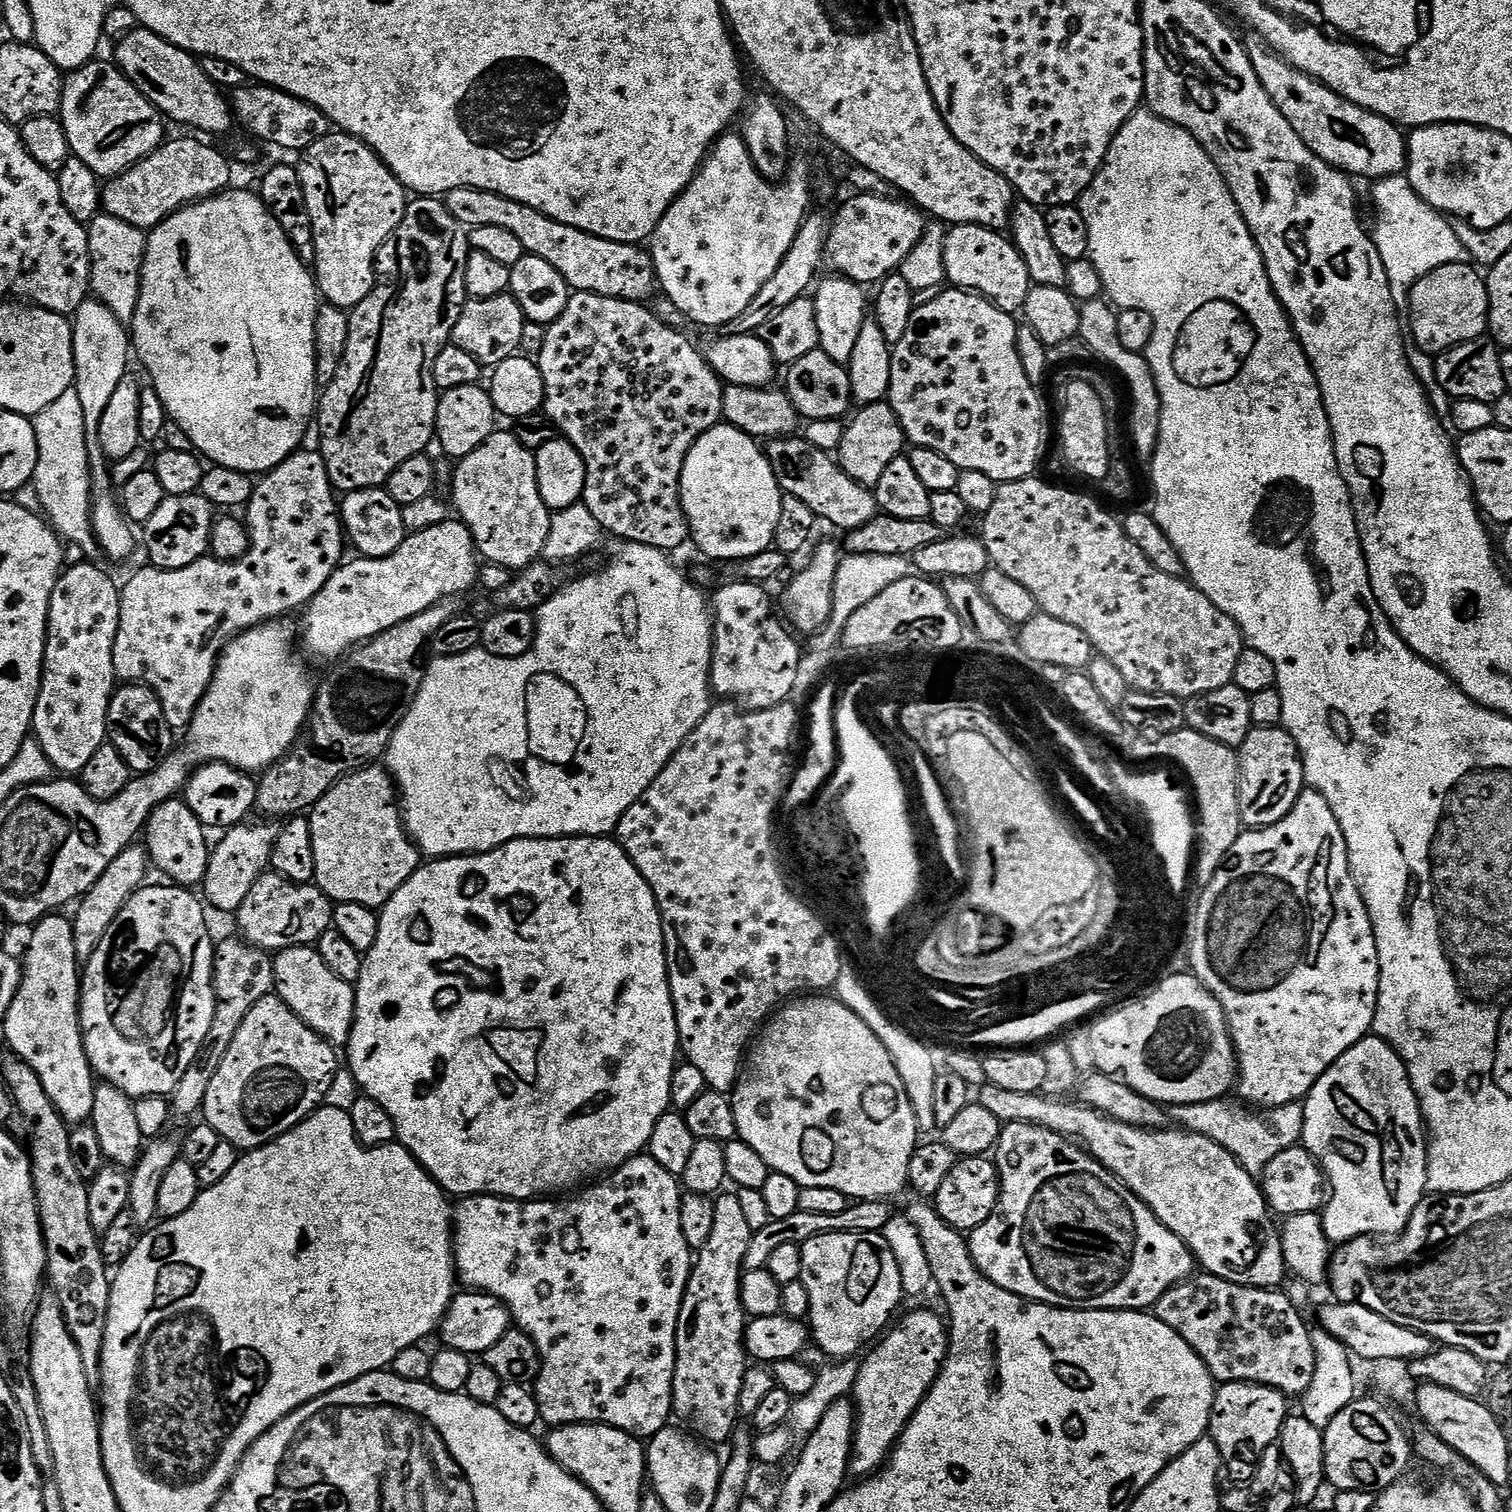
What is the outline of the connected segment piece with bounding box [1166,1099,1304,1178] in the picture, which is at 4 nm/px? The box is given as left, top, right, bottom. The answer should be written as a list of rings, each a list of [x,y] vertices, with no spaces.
[[[1227,1099],[1198,1102],[1197,1104],[1169,1104],[1166,1116],[1174,1120],[1183,1131],[1193,1132],[1199,1136],[1210,1138],[1210,1142],[1218,1142],[1251,1176],[1263,1177],[1266,1166],[1278,1158],[1282,1150],[1290,1150],[1301,1143],[1304,1135],[1304,1106],[1297,1102],[1253,1110],[1243,1103],[1228,1104]]]

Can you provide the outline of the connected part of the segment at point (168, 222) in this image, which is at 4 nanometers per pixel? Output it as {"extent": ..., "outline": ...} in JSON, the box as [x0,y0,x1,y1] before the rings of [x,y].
{"extent":[130,190,318,474],"outline":[[[225,190],[211,196],[209,200],[198,200],[195,204],[189,204],[187,208],[179,208],[172,216],[167,216],[163,224],[157,226],[155,230],[147,233],[148,245],[144,251],[144,265],[142,266],[142,274],[140,275],[140,297],[138,298],[138,306],[134,310],[134,318],[130,322],[131,347],[134,349],[135,359],[140,359],[142,367],[148,371],[150,379],[150,387],[157,392],[158,398],[161,399],[162,406],[167,412],[167,419],[173,424],[182,426],[182,430],[186,430],[186,438],[190,438],[193,449],[205,461],[211,462],[213,465],[229,468],[230,470],[238,470],[249,474],[263,474],[271,472],[277,464],[280,464],[285,458],[292,455],[293,451],[301,447],[300,432],[304,432],[308,428],[308,415],[315,413],[318,408],[318,385],[316,383],[316,309],[318,307],[318,289],[315,279],[310,278],[310,268],[307,264],[300,262],[298,255],[292,248],[290,238],[282,230],[282,226],[276,224],[275,218],[268,215],[268,207],[263,204],[259,195],[255,191],[252,192],[232,192],[233,190]]]}

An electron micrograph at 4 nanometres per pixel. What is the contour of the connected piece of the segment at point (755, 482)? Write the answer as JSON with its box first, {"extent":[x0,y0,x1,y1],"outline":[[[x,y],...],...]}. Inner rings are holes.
{"extent":[680,422,784,562],"outline":[[[721,422],[706,430],[686,454],[680,501],[688,519],[691,543],[696,543],[709,561],[739,562],[771,549],[784,498],[765,449],[730,423]]]}

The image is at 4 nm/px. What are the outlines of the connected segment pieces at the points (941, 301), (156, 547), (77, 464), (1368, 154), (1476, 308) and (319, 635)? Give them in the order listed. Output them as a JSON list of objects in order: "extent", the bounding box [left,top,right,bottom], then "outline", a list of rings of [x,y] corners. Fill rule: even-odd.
[{"extent":[887,287,1044,482],"outline":[[[949,287],[948,292],[944,291],[937,291],[928,298],[933,300],[928,300],[925,304],[920,302],[915,305],[905,334],[891,349],[892,365],[887,403],[891,404],[904,431],[904,439],[909,445],[926,450],[938,450],[938,454],[950,458],[950,462],[954,462],[954,466],[958,466],[961,472],[986,474],[986,478],[997,482],[1029,479],[1035,473],[1032,471],[1040,464],[1040,451],[1044,448],[1044,404],[1040,401],[1041,393],[1030,382],[1030,378],[1026,378],[1026,370],[1022,370],[1022,358],[1018,358],[1017,317],[1013,313],[1002,311],[997,304],[993,304],[985,296],[979,296],[977,292],[966,292],[962,288],[953,287]]]},{"extent":[142,494,214,570],"outline":[[[199,494],[190,496],[165,496],[162,506],[158,506],[158,510],[154,510],[154,514],[150,514],[147,524],[143,525],[142,532],[142,548],[148,551],[151,567],[169,568],[170,570],[178,570],[190,566],[196,560],[201,560],[209,555],[208,543],[210,542],[210,534],[212,533],[212,522],[214,519],[214,509],[212,503]]]},{"extent":[32,387,105,565],"outline":[[[74,387],[66,390],[58,402],[35,417],[39,460],[32,479],[41,500],[43,513],[61,539],[80,546],[85,559],[101,565],[105,555],[98,545],[91,520],[91,484],[86,448],[84,411]]]},{"extent":[1242,31,1408,182],"outline":[[[1249,31],[1242,43],[1258,74],[1258,82],[1270,94],[1270,102],[1278,106],[1282,118],[1294,126],[1294,134],[1322,162],[1334,166],[1349,178],[1361,176],[1367,182],[1384,180],[1388,176],[1399,176],[1408,166],[1408,142],[1405,133],[1386,118],[1342,98],[1322,82],[1307,76],[1293,64],[1289,64],[1278,53],[1268,47],[1257,32]]]},{"extent":[1408,263,1488,354],"outline":[[[1471,263],[1447,264],[1422,278],[1412,288],[1408,312],[1412,316],[1412,336],[1424,352],[1439,354],[1455,344],[1477,340],[1488,332],[1488,285],[1485,277],[1471,268]]]},{"extent":[303,519,481,661],"outline":[[[451,519],[444,520],[441,524],[432,524],[421,532],[413,531],[408,534],[400,547],[389,557],[355,558],[356,560],[349,559],[341,563],[340,567],[334,570],[334,574],[330,574],[326,586],[322,586],[322,590],[318,590],[318,594],[306,606],[303,613],[303,651],[308,651],[320,660],[339,661],[353,648],[406,622],[406,618],[414,618],[414,614],[422,614],[422,610],[430,610],[438,602],[463,597],[463,592],[470,591],[472,587],[475,589],[481,570],[481,565],[476,564],[476,543],[463,520]]]}]

